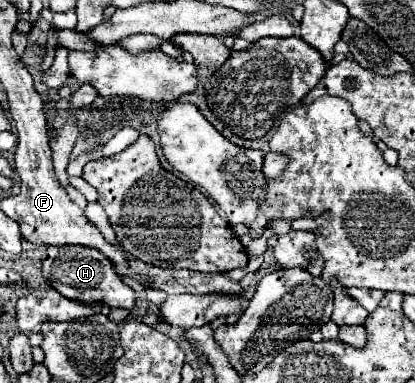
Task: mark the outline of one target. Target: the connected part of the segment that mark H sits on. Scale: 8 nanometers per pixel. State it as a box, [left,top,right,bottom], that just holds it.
[43,246,135,310]

